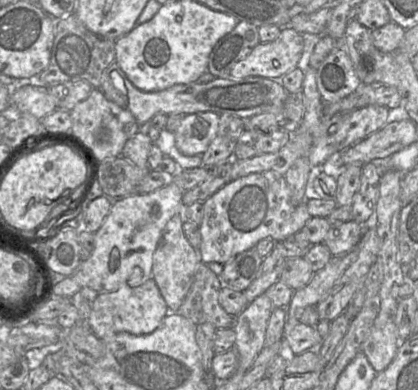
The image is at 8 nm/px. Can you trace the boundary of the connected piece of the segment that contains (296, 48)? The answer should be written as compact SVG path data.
M282 28L276 40L258 44L252 52L239 61L228 78L265 77L280 80L298 67L304 49L304 35L293 28Z

